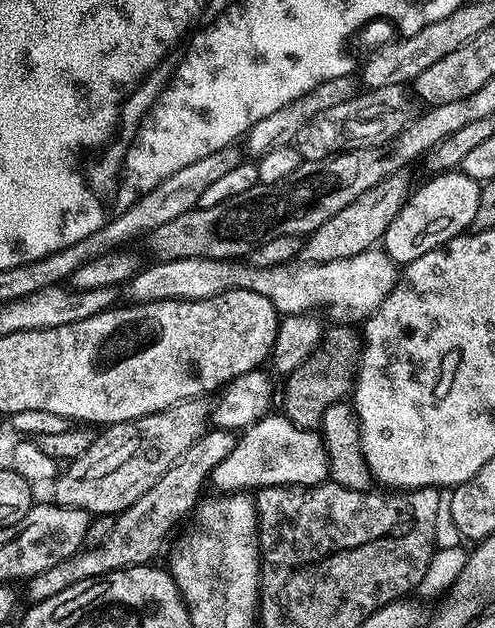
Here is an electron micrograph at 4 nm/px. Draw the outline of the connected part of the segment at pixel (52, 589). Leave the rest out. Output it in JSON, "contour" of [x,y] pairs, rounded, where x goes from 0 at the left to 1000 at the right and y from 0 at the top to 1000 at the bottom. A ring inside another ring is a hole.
{"contour":[[[420,683],[396,704],[384,710],[372,723],[354,734],[259,811],[234,822],[226,836],[226,849],[218,849],[218,861],[196,868],[176,869],[158,879],[156,884],[137,887],[85,912],[73,912],[51,924],[55,962],[67,963],[81,957],[97,957],[97,951],[113,951],[113,944],[129,944],[129,938],[156,935],[176,925],[200,922],[206,916],[216,916],[228,909],[240,909],[253,903],[283,903],[301,898],[319,884],[319,876],[327,871],[327,863],[335,857],[345,857],[343,844],[366,830],[368,825],[382,822],[392,809],[400,806],[410,793],[408,774],[420,769],[430,758],[436,740],[469,721],[477,693],[471,686],[446,683]],[[343,852],[343,854],[341,854]]]}

